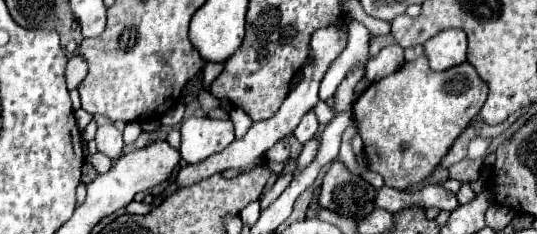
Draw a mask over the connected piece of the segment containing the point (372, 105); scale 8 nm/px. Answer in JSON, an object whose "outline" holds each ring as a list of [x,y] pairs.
{"outline":[[[424,56],[372,82],[352,108],[356,128],[364,140],[368,168],[378,172],[386,186],[398,190],[422,182],[440,164],[458,134],[480,112],[486,96],[486,82],[468,62],[446,72],[434,72]]]}

